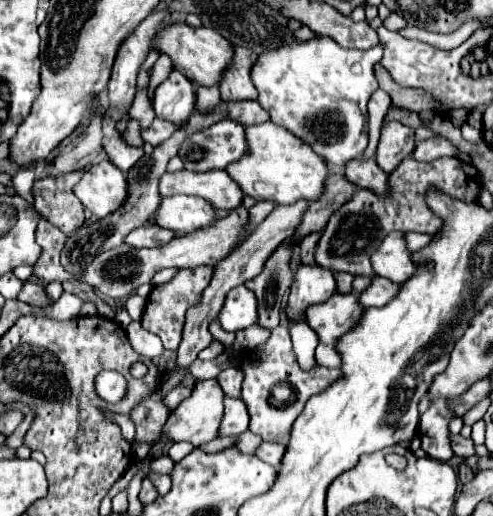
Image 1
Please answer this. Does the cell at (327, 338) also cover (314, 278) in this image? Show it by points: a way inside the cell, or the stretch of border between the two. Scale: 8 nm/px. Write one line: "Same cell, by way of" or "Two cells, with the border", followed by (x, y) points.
Two cells, with the border (303, 318), (305, 316), (306, 308), (309, 308), (314, 304), (319, 304), (325, 302), (326, 300), (329, 300), (330, 296), (333, 296), (337, 291)

